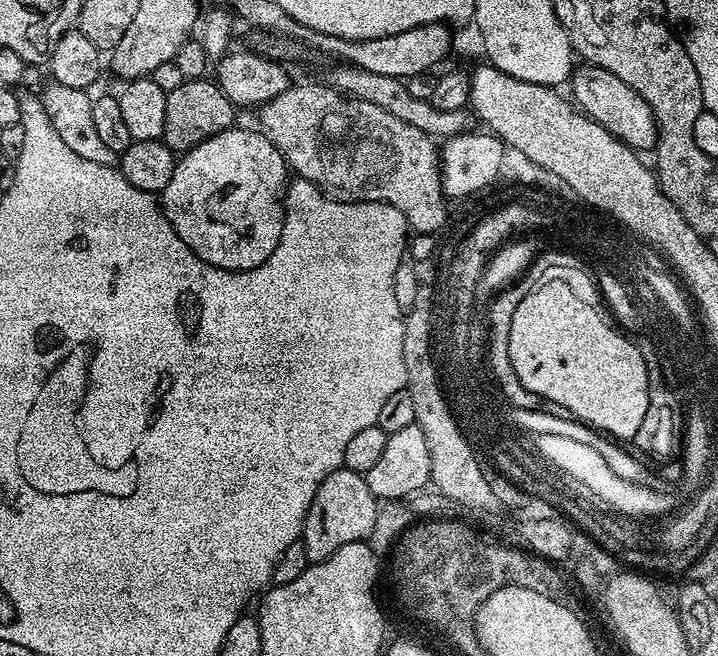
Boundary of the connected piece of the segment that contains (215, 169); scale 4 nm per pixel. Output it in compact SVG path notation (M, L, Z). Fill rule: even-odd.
M233 126L224 132L206 138L198 146L188 149L175 161L169 184L162 191L162 211L164 217L170 222L170 226L178 234L178 238L182 238L184 245L190 251L195 252L198 258L202 258L215 268L224 268L227 272L245 272L251 268L257 268L259 264L264 264L266 258L270 258L270 254L274 254L274 250L278 246L278 238L282 234L282 226L284 225L284 193L289 183L290 169L285 164L282 153L269 142L268 137L259 130L251 132L248 128Z

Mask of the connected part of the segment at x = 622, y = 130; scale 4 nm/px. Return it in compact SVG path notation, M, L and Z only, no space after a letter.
M595 66L583 67L577 67L570 77L573 96L571 99L574 101L575 107L588 119L602 125L610 135L621 140L627 148L640 154L651 153L656 147L658 129L646 98L642 98L642 94L630 90L630 86L626 86L626 82L622 82L622 78L614 78L614 74L610 74L610 70Z

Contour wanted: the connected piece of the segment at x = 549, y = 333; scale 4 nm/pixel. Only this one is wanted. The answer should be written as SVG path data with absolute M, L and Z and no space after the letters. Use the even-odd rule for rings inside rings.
M559 284L553 289L540 289L537 296L522 298L516 310L516 325L509 345L514 374L529 397L541 396L557 409L620 442L631 441L642 426L648 401L648 375L640 348L632 344L611 323L594 314L591 303L575 287Z

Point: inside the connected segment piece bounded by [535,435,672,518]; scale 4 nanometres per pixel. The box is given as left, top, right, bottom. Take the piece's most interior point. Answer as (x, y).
(578, 462)

